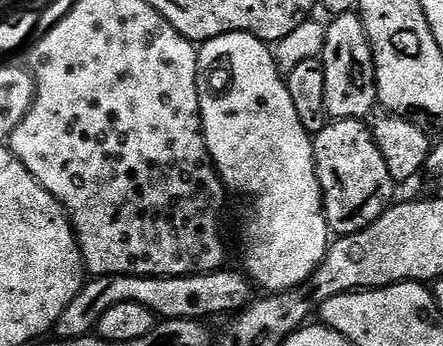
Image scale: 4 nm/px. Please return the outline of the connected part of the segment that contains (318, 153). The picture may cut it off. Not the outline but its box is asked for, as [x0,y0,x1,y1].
[313,118,397,236]

